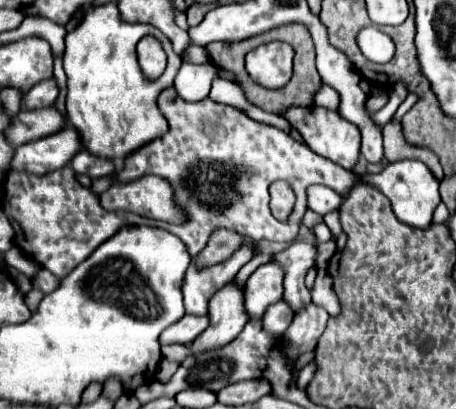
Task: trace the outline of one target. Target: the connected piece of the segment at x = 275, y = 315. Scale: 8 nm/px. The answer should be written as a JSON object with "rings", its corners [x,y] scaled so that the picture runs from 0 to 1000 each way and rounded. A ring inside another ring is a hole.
{"rings":[[[612,733],[607,743],[586,753],[586,763],[577,773],[577,807],[612,822],[612,817],[621,817],[629,807],[638,782],[643,782],[638,758],[629,753],[629,743],[621,743],[621,733]]]}

